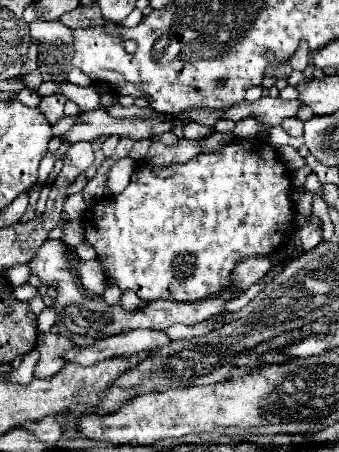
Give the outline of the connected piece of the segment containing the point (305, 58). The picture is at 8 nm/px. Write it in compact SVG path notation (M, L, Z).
M307 42L300 43L295 54L290 58L289 62L293 70L304 71L309 64L309 47Z

